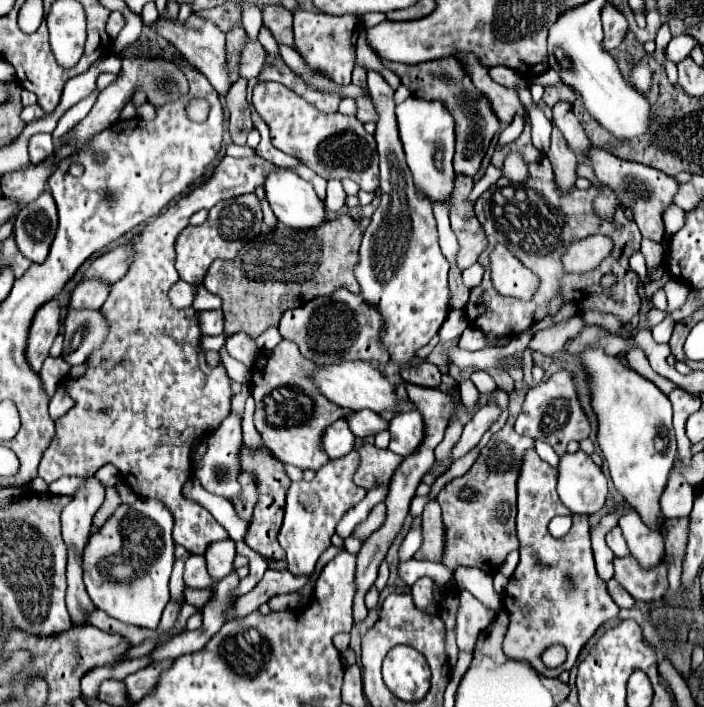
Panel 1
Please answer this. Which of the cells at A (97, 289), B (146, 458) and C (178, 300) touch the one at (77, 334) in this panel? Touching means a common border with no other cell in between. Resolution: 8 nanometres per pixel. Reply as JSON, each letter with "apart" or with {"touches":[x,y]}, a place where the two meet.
{"A":{"touches":[84,308]},"B":{"touches":[103,340]},"C":"apart"}

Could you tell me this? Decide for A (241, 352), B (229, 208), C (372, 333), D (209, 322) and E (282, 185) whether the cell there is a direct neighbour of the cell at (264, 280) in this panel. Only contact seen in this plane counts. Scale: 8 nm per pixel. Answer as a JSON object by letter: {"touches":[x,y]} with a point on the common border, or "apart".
{"A":{"touches":[242,332]},"B":{"touches":[232,259]},"C":{"touches":[314,298]},"D":{"touches":[223,320]},"E":{"touches":[300,230]}}

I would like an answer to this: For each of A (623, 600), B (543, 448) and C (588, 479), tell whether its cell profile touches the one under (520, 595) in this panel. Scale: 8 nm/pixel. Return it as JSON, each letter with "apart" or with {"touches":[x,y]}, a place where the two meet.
{"A":{"touches":[611,596]},"B":{"touches":[543,458]},"C":{"touches":[562,501]}}

